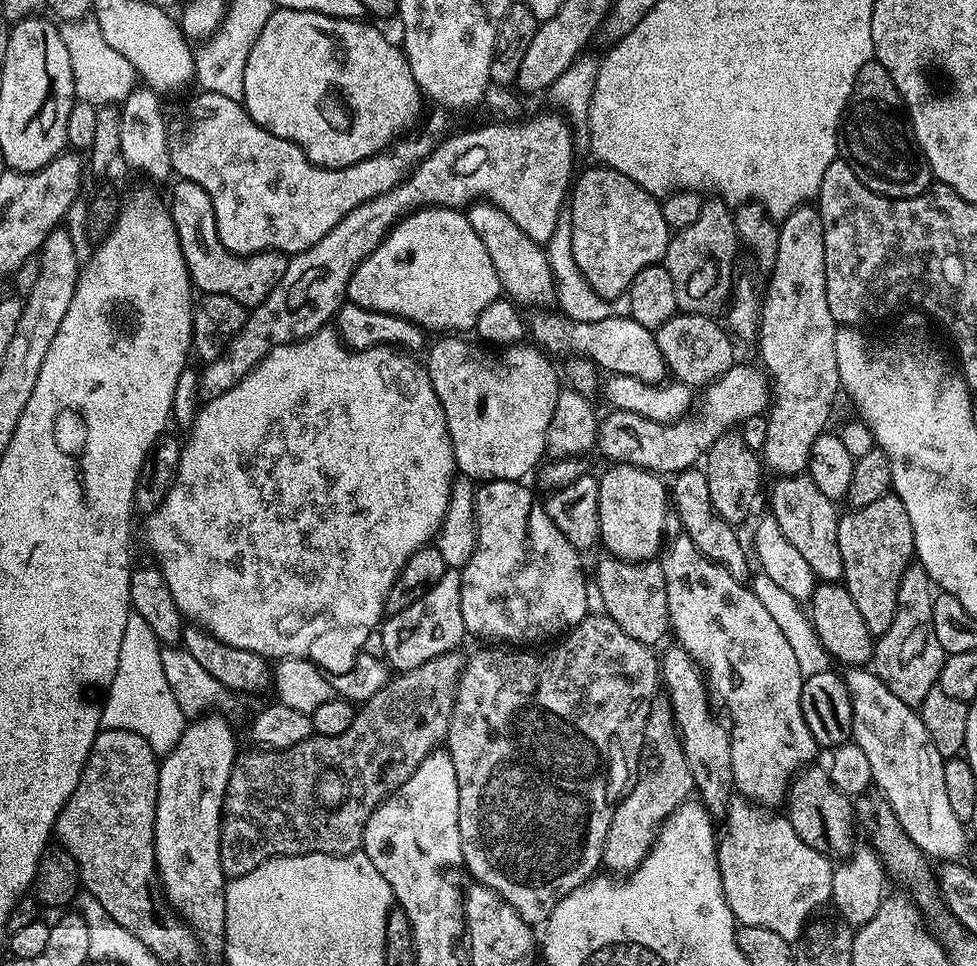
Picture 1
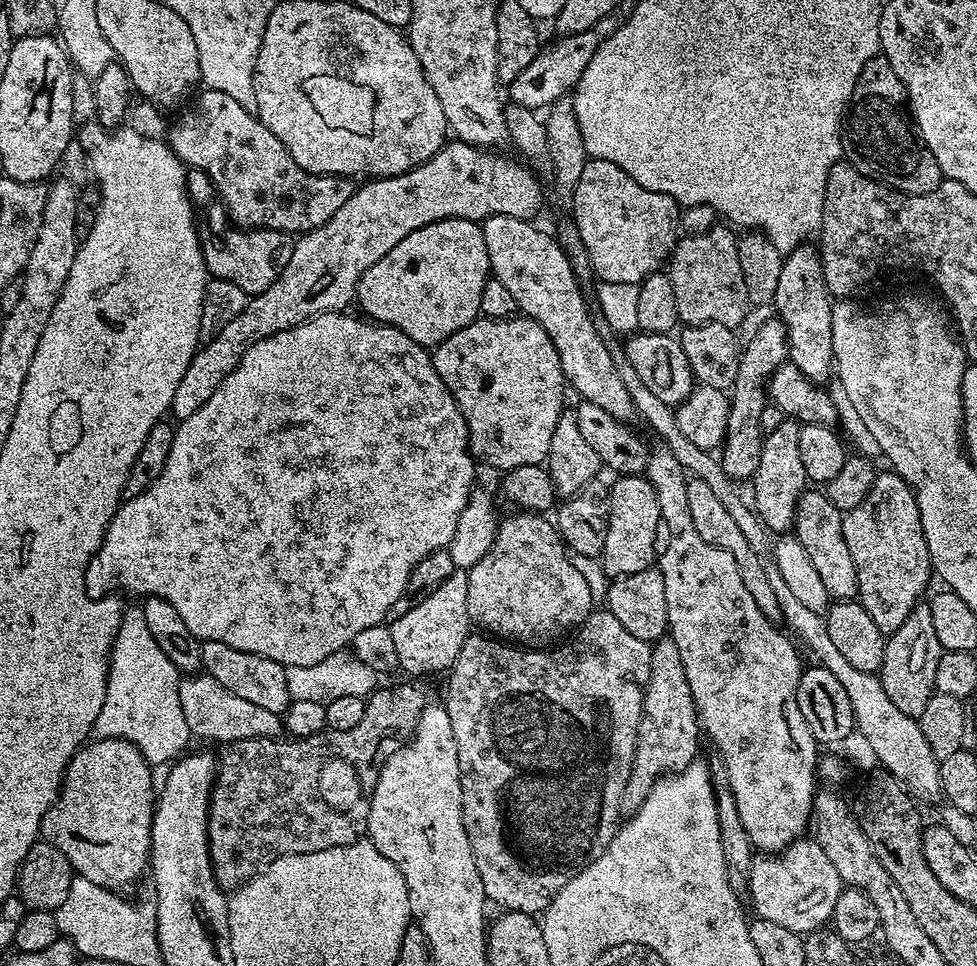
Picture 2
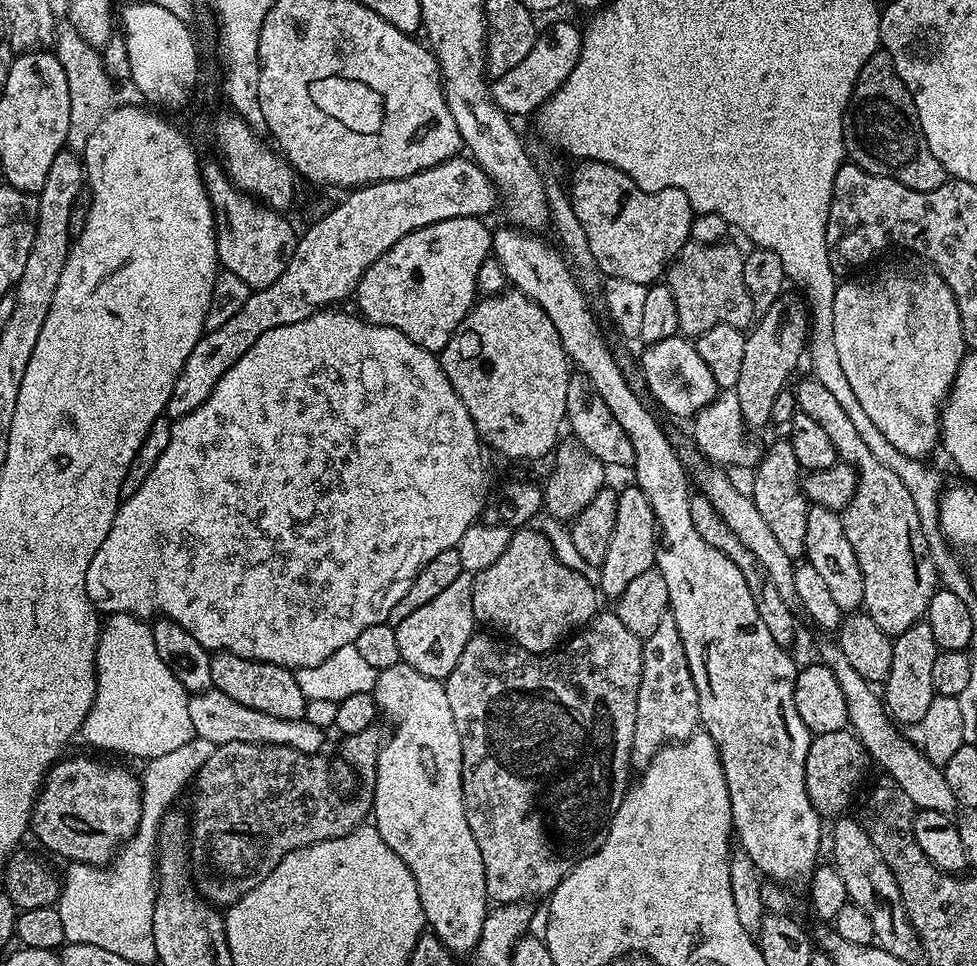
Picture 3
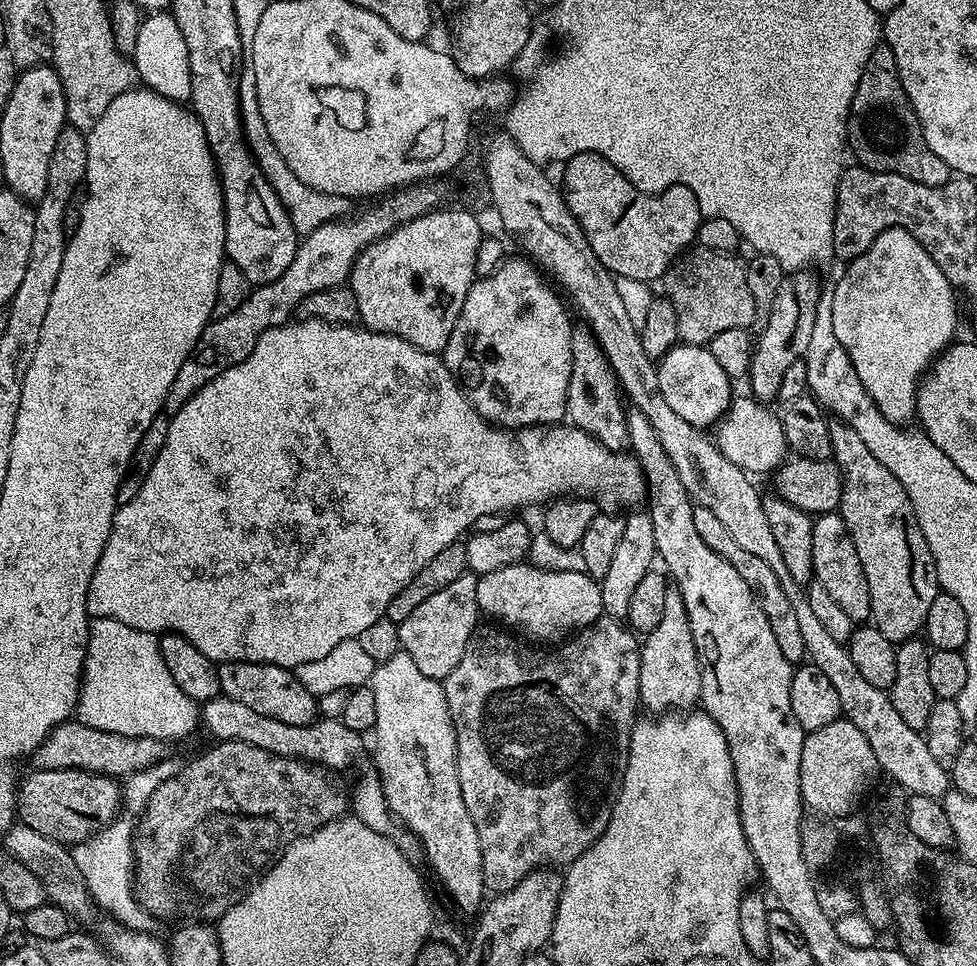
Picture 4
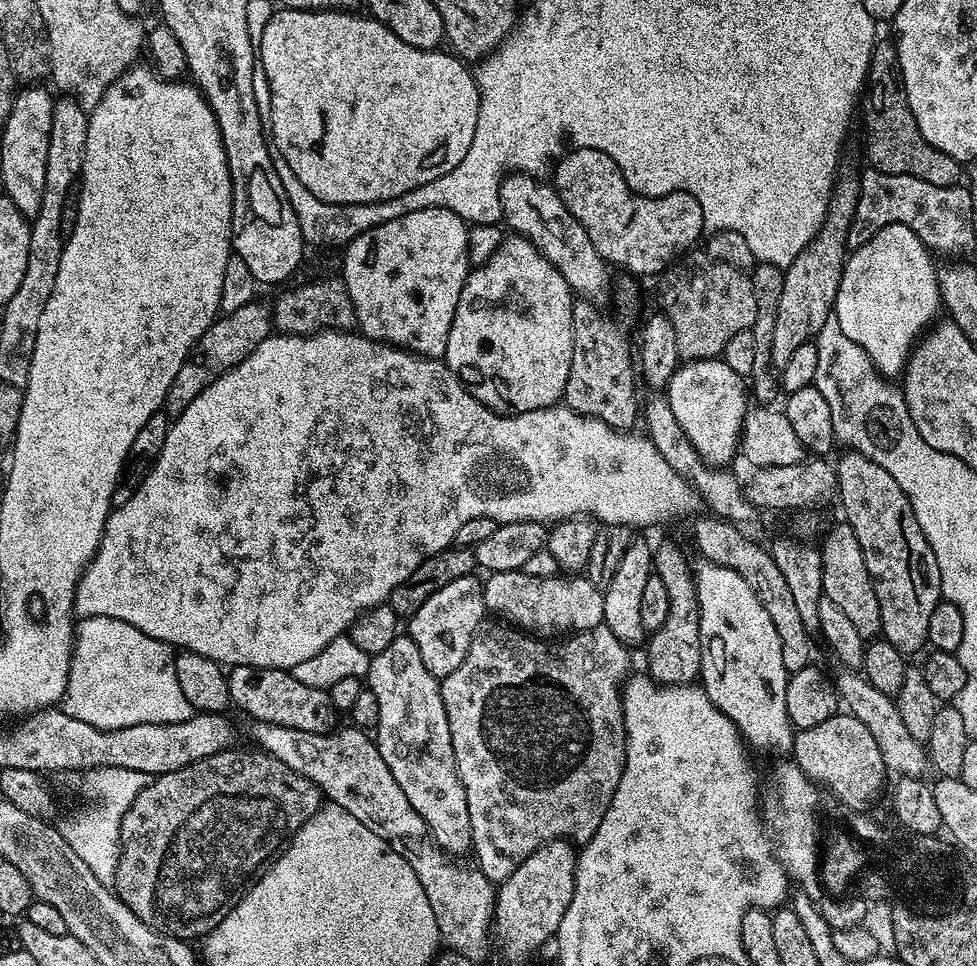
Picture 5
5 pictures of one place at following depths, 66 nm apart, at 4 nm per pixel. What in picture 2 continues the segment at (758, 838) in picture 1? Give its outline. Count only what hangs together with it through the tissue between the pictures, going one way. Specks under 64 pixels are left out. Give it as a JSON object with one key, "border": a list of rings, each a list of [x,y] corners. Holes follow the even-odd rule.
{"border":[[[801,838],[779,854],[760,854],[753,859],[746,896],[752,899],[752,908],[759,919],[807,934],[823,929],[831,921],[841,890],[838,870],[822,854],[822,846],[815,839]]]}

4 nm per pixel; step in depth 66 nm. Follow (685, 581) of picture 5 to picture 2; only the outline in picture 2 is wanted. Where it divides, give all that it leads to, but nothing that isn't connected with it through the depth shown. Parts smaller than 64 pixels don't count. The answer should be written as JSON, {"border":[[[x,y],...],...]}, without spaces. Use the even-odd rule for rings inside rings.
{"border":[[[661,638],[652,644],[650,654],[650,678],[644,688],[642,718],[638,722],[638,738],[632,759],[632,773],[624,787],[622,808],[625,813],[636,811],[650,794],[656,781],[673,772],[681,772],[687,764],[697,759],[696,747],[702,741],[702,729],[696,714],[696,704],[690,694],[690,682],[686,682],[686,670],[682,666],[682,654],[670,638]]]}

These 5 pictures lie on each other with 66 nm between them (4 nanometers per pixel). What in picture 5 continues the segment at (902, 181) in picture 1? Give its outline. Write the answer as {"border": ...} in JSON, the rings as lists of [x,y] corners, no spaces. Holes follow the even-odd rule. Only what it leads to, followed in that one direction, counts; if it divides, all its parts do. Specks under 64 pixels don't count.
{"border":[[[877,43],[868,67],[867,83],[870,87],[867,89],[868,101],[864,104],[864,152],[868,155],[868,164],[886,174],[913,175],[933,186],[959,185],[961,161],[950,158],[950,154],[942,154],[942,150],[930,146],[930,142],[922,138],[918,122],[898,83],[897,68],[895,43]]]}

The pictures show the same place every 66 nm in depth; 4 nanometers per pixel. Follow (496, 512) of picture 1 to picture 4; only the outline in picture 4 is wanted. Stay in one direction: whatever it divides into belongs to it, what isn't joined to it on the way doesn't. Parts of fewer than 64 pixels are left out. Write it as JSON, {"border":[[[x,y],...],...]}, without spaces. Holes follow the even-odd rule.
{"border":[[[528,563],[502,566],[493,572],[483,573],[477,579],[476,606],[483,615],[485,612],[486,615],[509,624],[504,626],[521,637],[529,636],[524,638],[532,642],[563,641],[600,619],[604,611],[600,586],[587,572],[555,572],[552,568],[535,568]]]}

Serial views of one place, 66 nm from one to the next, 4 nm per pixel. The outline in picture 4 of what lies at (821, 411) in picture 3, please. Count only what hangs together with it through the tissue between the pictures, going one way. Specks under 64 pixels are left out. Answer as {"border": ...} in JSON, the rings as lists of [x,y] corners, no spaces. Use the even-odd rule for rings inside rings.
{"border":[[[829,419],[831,459],[840,469],[840,517],[846,522],[846,530],[858,550],[858,562],[866,574],[866,586],[870,586],[871,623],[892,644],[921,635],[926,614],[934,603],[938,591],[936,567],[922,538],[918,518],[914,518],[914,506],[902,490],[902,482],[870,454],[866,442],[854,428],[842,420]]]}

